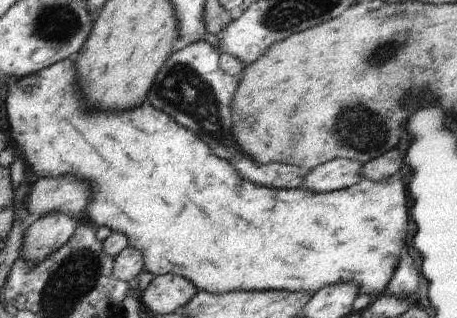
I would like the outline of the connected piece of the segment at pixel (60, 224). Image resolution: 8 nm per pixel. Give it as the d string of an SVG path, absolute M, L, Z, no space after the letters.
M48 213L28 226L21 257L38 263L57 253L77 233L80 222L66 213Z

